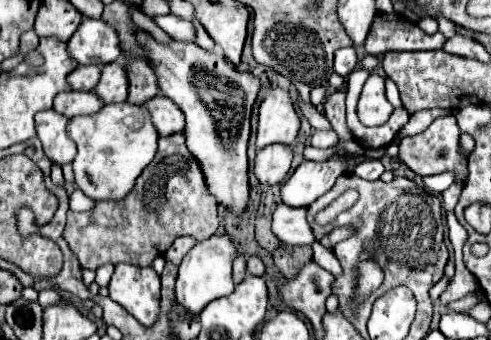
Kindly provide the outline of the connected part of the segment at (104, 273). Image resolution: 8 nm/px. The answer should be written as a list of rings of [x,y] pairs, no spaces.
[[[102,265],[96,269],[96,283],[98,287],[106,287],[110,277],[112,277],[112,271],[114,271],[114,265]]]

